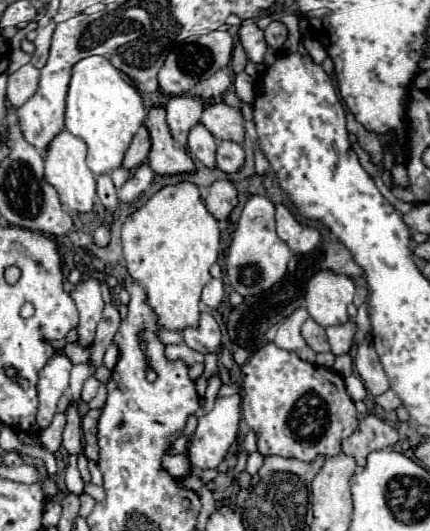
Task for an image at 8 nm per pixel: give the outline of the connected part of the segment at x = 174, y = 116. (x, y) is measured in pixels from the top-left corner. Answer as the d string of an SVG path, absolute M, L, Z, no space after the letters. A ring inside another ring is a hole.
M171 96L167 102L167 124L179 146L187 144L187 134L201 120L205 104L199 98L191 96Z

